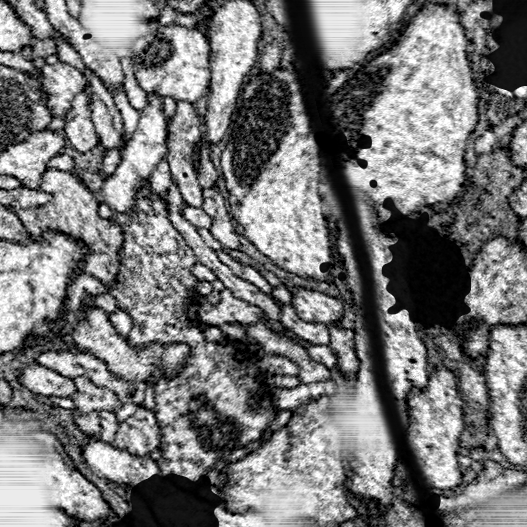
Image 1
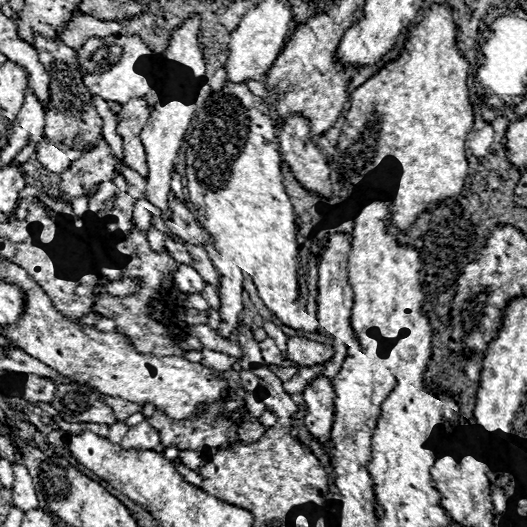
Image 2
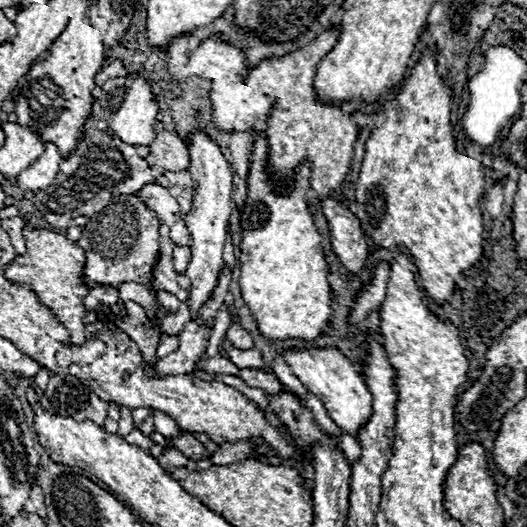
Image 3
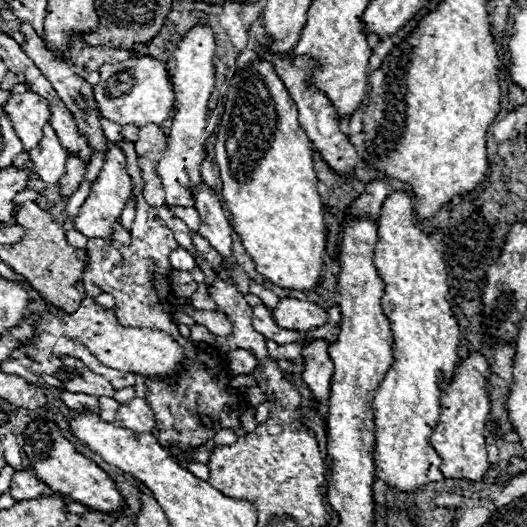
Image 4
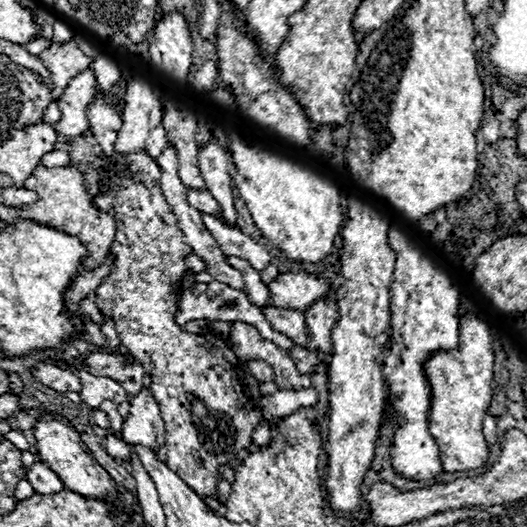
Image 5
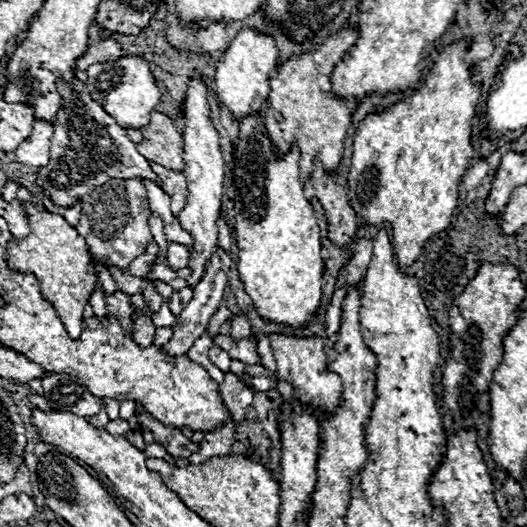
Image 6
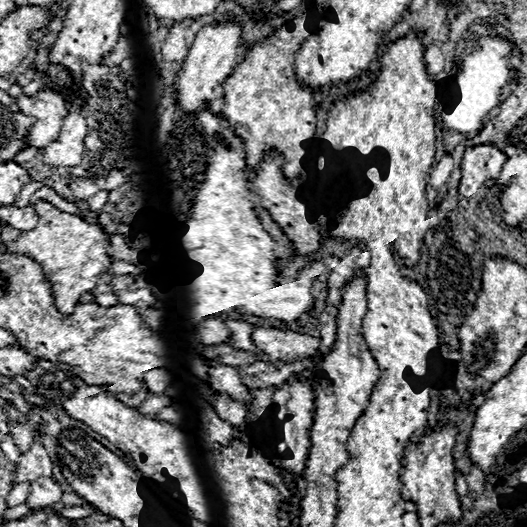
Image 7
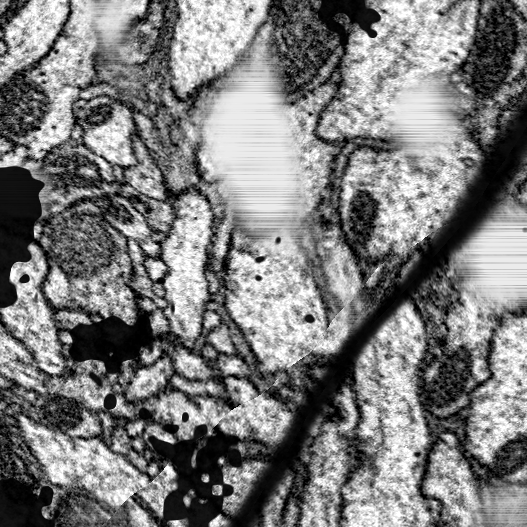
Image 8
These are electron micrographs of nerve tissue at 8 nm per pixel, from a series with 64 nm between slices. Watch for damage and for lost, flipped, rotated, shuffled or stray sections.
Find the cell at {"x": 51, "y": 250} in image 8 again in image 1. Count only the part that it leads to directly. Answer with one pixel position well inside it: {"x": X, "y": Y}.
{"x": 149, "y": 146}

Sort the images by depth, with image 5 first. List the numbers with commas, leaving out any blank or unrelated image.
5, 1, 4, 2, 7, 6, 3, 8

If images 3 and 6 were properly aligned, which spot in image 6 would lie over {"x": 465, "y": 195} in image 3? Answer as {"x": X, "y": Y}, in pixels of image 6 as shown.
{"x": 445, "y": 180}

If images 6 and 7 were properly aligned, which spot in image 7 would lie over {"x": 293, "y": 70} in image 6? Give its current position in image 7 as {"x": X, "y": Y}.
{"x": 249, "y": 73}

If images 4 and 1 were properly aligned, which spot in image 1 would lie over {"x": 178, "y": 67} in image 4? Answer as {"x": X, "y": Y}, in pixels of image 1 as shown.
{"x": 215, "y": 46}

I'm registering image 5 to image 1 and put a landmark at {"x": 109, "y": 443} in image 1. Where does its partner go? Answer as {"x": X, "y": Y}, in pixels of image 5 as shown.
{"x": 118, "y": 433}

